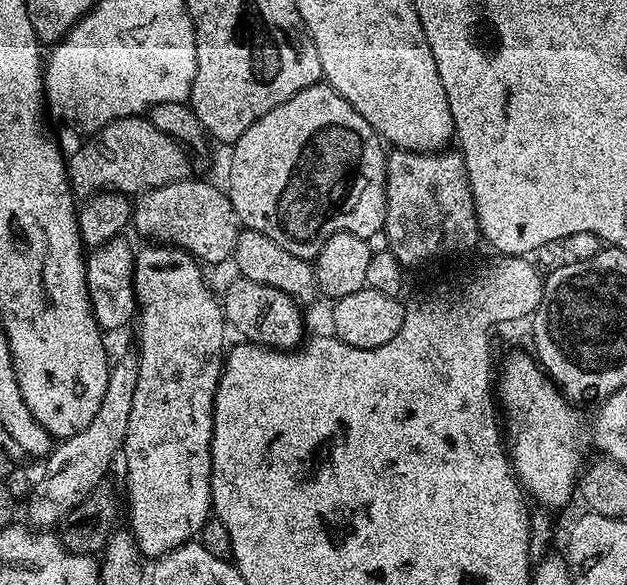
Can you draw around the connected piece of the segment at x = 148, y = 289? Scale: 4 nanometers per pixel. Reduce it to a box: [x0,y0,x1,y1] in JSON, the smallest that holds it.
[121,243,225,559]

